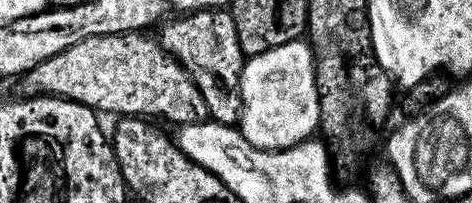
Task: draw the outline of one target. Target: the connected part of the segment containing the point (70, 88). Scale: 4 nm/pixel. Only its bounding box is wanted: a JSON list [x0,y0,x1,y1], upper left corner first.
[21,32,208,126]

